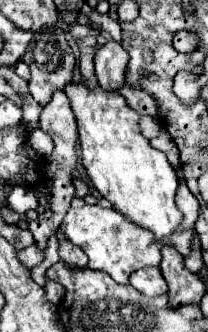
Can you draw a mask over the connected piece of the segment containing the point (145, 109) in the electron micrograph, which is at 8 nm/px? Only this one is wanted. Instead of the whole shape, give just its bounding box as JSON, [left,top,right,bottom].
[115,86,157,116]

